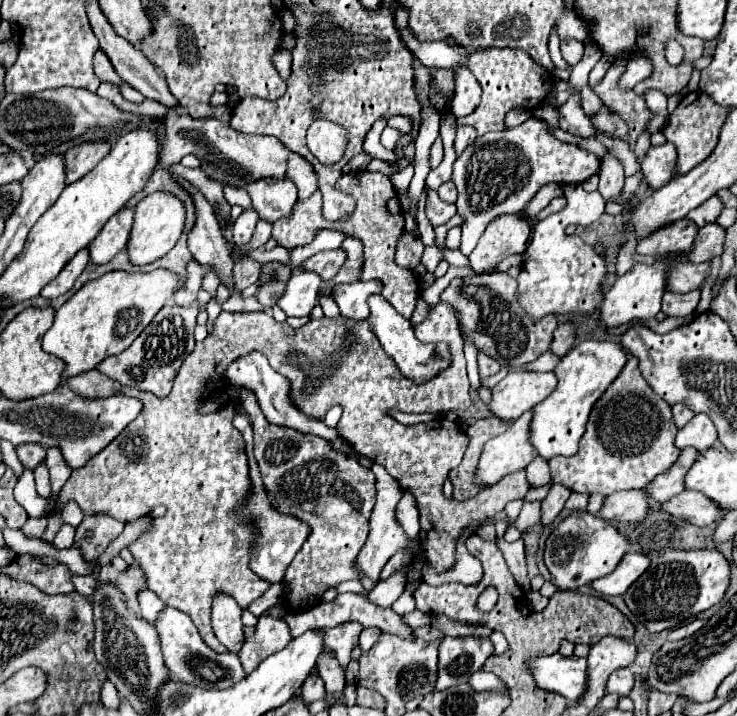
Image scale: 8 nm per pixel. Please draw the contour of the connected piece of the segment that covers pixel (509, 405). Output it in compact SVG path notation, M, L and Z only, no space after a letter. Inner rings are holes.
M509 372L495 388L491 388L489 410L501 420L517 420L523 412L545 400L557 386L553 372Z

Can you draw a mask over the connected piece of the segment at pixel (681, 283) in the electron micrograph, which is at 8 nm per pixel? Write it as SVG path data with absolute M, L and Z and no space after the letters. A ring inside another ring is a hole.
M675 264L667 268L667 290L669 292L691 292L701 288L705 276L709 272L709 264Z

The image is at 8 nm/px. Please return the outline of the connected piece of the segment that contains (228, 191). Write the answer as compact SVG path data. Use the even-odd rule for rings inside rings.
M223 184L223 194L225 194L225 200L233 206L241 206L243 210L249 210L251 208L251 200L249 200L249 194L245 194L243 188L231 188L227 184Z

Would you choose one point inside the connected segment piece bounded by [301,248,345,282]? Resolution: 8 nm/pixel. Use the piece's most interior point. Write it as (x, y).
(325, 264)

